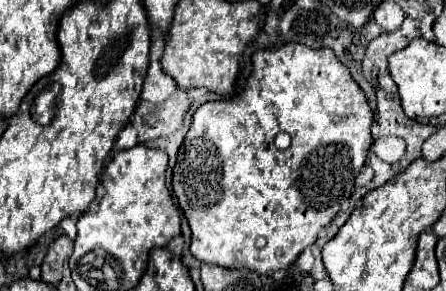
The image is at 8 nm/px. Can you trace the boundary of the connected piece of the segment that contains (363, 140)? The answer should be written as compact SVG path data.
M287 43L273 49L259 49L253 53L253 73L247 79L247 87L243 93L239 93L233 99L223 101L209 101L197 109L193 115L193 125L189 133L185 135L185 141L179 149L177 163L173 169L173 191L177 195L179 207L183 209L183 215L189 221L191 227L191 255L207 265L221 265L229 269L245 267L251 271L257 271L259 275L273 275L279 269L287 269L295 263L295 259L301 255L303 249L313 245L319 237L319 231L333 221L337 215L341 201L347 199L355 187L355 179L359 177L369 147L373 143L371 139L371 125L373 125L373 109L367 103L365 93L361 87L353 81L349 69L335 57L333 49L309 49L299 43Z

